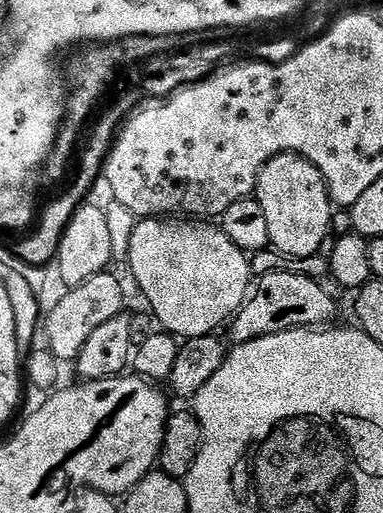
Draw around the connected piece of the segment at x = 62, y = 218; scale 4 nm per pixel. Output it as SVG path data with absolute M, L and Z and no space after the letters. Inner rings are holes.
M110 106L103 112L102 119L95 124L94 131L90 134L90 139L85 139L84 146L86 144L86 151L82 154L82 167L79 168L78 175L74 178L74 183L55 202L47 204L46 211L43 214L41 211L32 232L22 236L27 236L27 238L19 240L16 256L24 264L29 266L49 266L57 259L58 249L64 240L64 232L68 228L70 221L74 219L74 213L78 211L79 206L89 199L86 197L89 196L90 189L97 182L100 182L103 177L106 160L110 156L110 151L114 148L114 143L120 133L120 127L123 125L127 114L128 110L125 110L122 106ZM33 232L34 234L32 234Z

